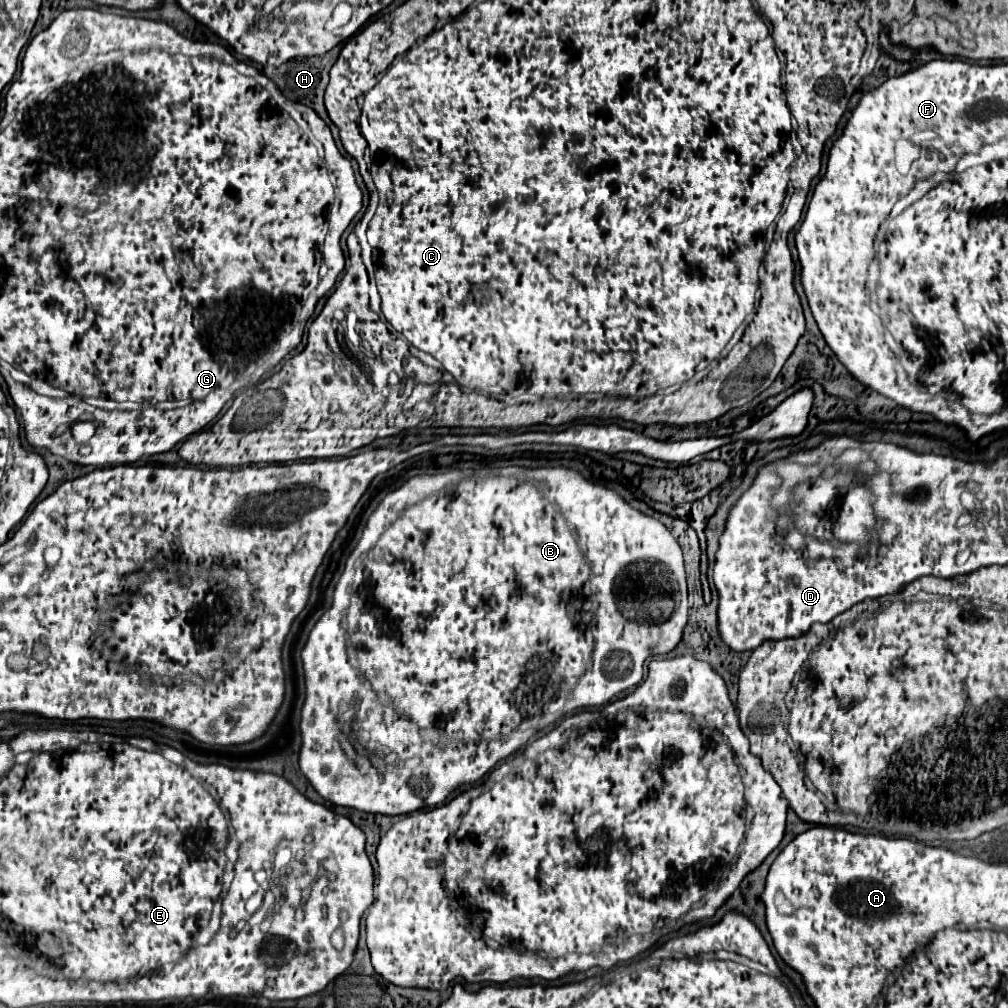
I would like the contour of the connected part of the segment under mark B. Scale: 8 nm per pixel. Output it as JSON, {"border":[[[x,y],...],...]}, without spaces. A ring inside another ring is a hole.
{"border":[[[486,465],[477,470],[450,468],[434,475],[414,476],[400,487],[388,492],[368,518],[360,540],[346,559],[344,570],[336,584],[332,606],[316,622],[316,626],[312,628],[308,640],[302,648],[306,700],[302,706],[302,720],[300,720],[300,732],[302,732],[300,770],[310,780],[314,790],[320,796],[324,796],[324,800],[338,804],[338,806],[350,806],[350,808],[356,808],[362,812],[390,814],[390,816],[410,814],[410,812],[424,810],[424,808],[434,808],[436,804],[442,804],[456,788],[482,780],[498,762],[502,762],[510,754],[518,752],[522,748],[522,744],[526,746],[528,740],[532,740],[536,734],[544,732],[548,726],[558,724],[562,718],[566,718],[574,710],[600,708],[600,706],[608,704],[616,694],[624,694],[626,690],[636,688],[642,682],[644,662],[650,656],[660,656],[660,654],[668,654],[670,650],[674,650],[676,648],[674,632],[678,630],[678,626],[682,630],[682,626],[686,626],[686,622],[688,622],[688,590],[686,590],[684,558],[682,558],[680,544],[676,544],[676,538],[670,536],[670,532],[664,524],[660,524],[656,518],[632,508],[616,490],[612,490],[604,484],[596,484],[596,482],[584,478],[578,470],[564,468],[564,466],[492,468],[490,465]],[[564,516],[566,516],[568,524],[576,528],[578,544],[576,544],[576,532],[572,532],[572,528],[568,528],[568,524],[564,522]],[[580,548],[586,552],[586,556],[592,562],[592,584],[594,584],[592,588],[590,588],[590,576],[588,576],[588,560],[584,560],[584,552],[580,552]],[[376,700],[380,702],[380,706],[386,706],[384,708],[386,714],[388,714],[388,706],[390,706],[398,714],[404,714],[406,720],[412,720],[412,722],[400,722],[402,720],[400,716],[392,716],[392,730],[390,730],[390,726],[384,726],[384,718],[378,716],[376,712],[372,712],[372,708],[378,706]],[[358,708],[366,708],[364,710],[366,716],[378,716],[378,718],[372,720],[374,728],[372,728],[372,736],[368,734],[366,748],[360,748],[358,760],[350,760],[338,742],[338,734],[340,734],[338,722],[344,720],[344,712],[350,712],[350,716],[352,716],[352,718],[348,716],[348,722],[356,720]]]}

